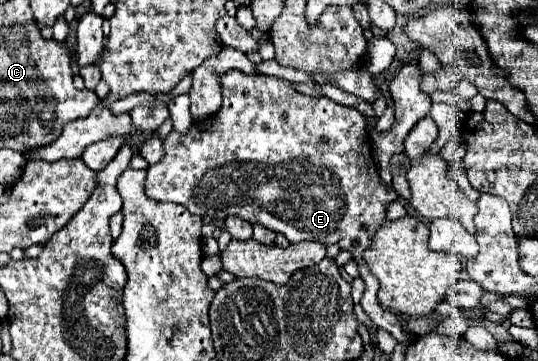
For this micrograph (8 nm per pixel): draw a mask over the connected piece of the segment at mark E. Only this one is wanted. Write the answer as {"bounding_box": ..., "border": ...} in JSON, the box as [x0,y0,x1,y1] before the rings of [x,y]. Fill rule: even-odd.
{"bounding_box":[146,70,406,342],"border":[[[228,70],[220,74],[220,90],[222,106],[216,114],[208,120],[194,122],[188,132],[172,130],[166,136],[166,156],[146,170],[146,194],[160,202],[182,204],[198,216],[240,216],[252,224],[258,222],[274,232],[282,232],[290,242],[316,240],[338,244],[342,250],[352,252],[360,266],[360,278],[366,282],[366,292],[360,300],[364,312],[376,328],[382,328],[398,342],[404,342],[406,334],[398,316],[380,306],[376,298],[378,280],[362,262],[362,252],[370,246],[370,238],[386,220],[386,206],[396,200],[394,188],[380,182],[378,168],[374,166],[366,118],[356,108],[342,106],[326,96],[306,96],[296,90],[294,82],[276,76]]]}

